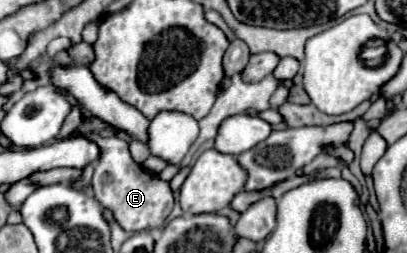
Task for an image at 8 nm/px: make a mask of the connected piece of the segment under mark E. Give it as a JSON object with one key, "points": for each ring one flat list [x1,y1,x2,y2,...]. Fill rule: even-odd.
{"points":[[91,134,91,138,101,146,101,158,93,174,95,198,103,204,103,208,113,212,113,218,127,232,149,232,161,228,175,204,169,182,161,180,155,174,149,174,141,164,133,162,129,154,129,144,125,140,115,136,105,138,99,134]]}

